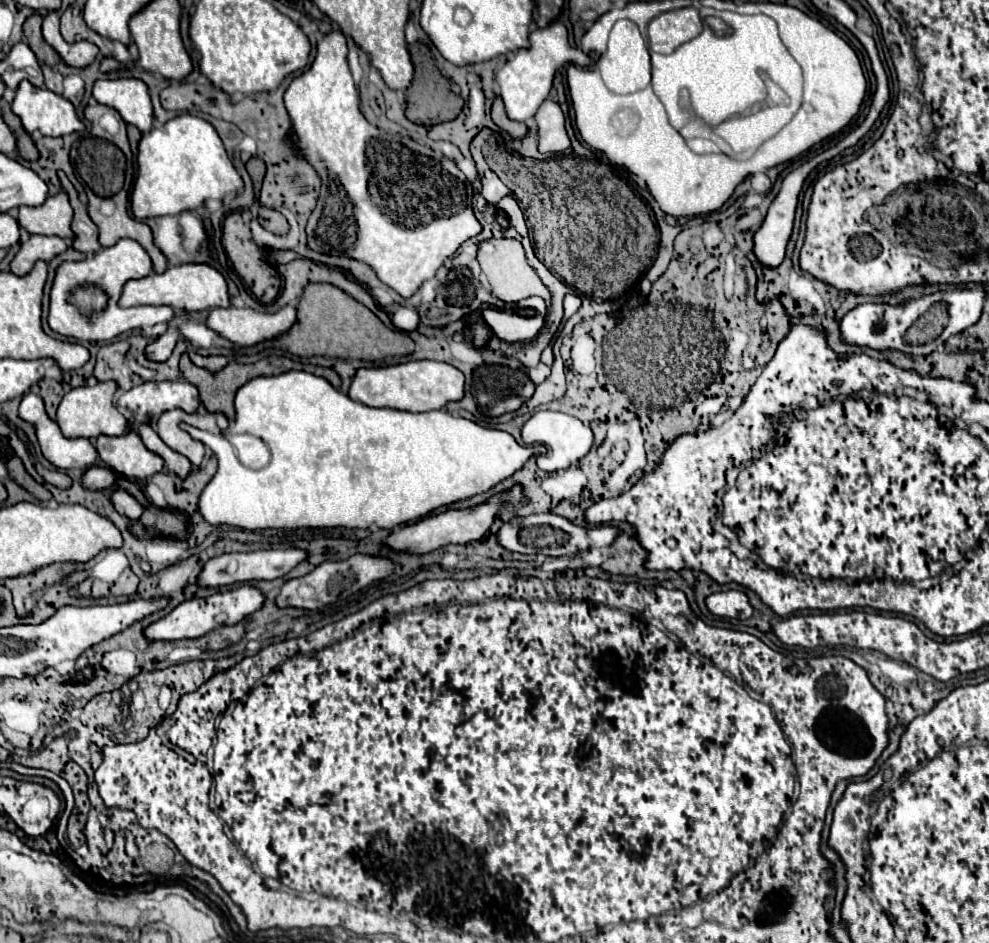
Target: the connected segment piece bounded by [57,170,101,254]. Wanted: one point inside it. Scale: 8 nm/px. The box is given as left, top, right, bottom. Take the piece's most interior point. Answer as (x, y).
(85, 240)

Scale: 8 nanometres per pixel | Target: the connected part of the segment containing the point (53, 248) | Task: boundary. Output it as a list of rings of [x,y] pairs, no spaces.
[[[29,236],[29,240],[21,244],[19,252],[11,260],[11,272],[17,276],[25,276],[37,260],[49,262],[65,250],[67,242],[59,236]]]

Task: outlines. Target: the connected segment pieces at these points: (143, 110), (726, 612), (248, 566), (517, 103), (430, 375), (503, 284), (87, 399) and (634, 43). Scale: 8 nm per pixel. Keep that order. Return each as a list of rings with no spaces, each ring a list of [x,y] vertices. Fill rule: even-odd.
[[[135,78],[97,80],[93,96],[99,104],[115,108],[127,124],[135,124],[141,132],[153,128],[153,104],[145,82]]]
[[[727,590],[727,592],[717,592],[711,594],[705,600],[709,612],[713,612],[715,616],[721,618],[749,618],[753,615],[753,607],[749,603],[749,599],[745,596],[745,592],[739,590]]]
[[[297,548],[287,550],[259,550],[259,552],[243,552],[243,554],[221,554],[207,560],[197,576],[197,586],[201,588],[219,588],[235,582],[251,582],[251,580],[275,580],[285,576],[291,568],[295,568],[307,554]]]
[[[553,22],[549,28],[537,28],[529,34],[529,48],[519,48],[515,56],[497,72],[497,84],[501,90],[501,98],[505,102],[507,116],[511,120],[527,120],[525,112],[537,112],[541,100],[547,98],[553,76],[559,68],[568,64],[587,66],[589,58],[578,48],[571,48],[567,42],[567,30],[561,22]]]
[[[411,360],[383,368],[359,368],[347,394],[351,400],[365,406],[385,406],[405,412],[431,412],[441,410],[451,400],[463,398],[463,374],[457,368],[435,360]]]
[[[489,238],[479,244],[477,260],[481,264],[481,270],[489,278],[489,284],[493,286],[493,294],[503,302],[519,302],[527,296],[541,296],[547,304],[551,302],[549,290],[541,284],[539,276],[533,272],[533,268],[527,264],[525,252],[521,242],[511,238]]]
[[[113,380],[109,382],[97,382],[93,388],[75,388],[67,392],[57,408],[57,424],[65,438],[89,438],[89,436],[121,436],[127,428],[125,416],[117,410],[113,396],[117,392],[117,384]]]
[[[619,20],[611,34],[609,34],[609,46],[607,52],[599,60],[601,66],[601,76],[605,86],[615,92],[615,94],[631,94],[637,90],[643,90],[645,86],[651,84],[651,60],[649,60],[649,50],[647,44],[631,20]]]

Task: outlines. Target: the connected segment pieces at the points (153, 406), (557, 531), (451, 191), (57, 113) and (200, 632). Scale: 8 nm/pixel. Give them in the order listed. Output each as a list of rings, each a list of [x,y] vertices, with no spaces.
[[[145,382],[131,388],[119,400],[119,406],[129,408],[139,416],[161,416],[167,410],[181,408],[185,412],[195,412],[199,406],[199,392],[189,382]]]
[[[533,514],[533,516],[517,516],[509,520],[507,524],[501,526],[499,530],[499,544],[503,544],[511,552],[521,552],[521,554],[545,554],[545,556],[575,556],[581,550],[589,548],[609,548],[621,534],[621,528],[605,524],[605,526],[593,526],[593,528],[583,528],[573,524],[571,520],[557,516],[557,514]]]
[[[335,30],[335,32],[329,32],[323,36],[323,40],[319,40],[317,44],[317,56],[311,64],[309,70],[305,70],[303,74],[295,76],[289,84],[289,88],[285,90],[285,108],[289,112],[289,118],[291,118],[291,130],[287,132],[285,136],[285,142],[291,146],[291,150],[299,156],[303,156],[313,168],[315,172],[319,174],[321,178],[321,188],[319,188],[319,198],[317,198],[317,206],[315,210],[311,212],[309,216],[309,222],[307,222],[307,236],[309,236],[309,248],[317,250],[317,252],[325,252],[325,254],[335,254],[335,256],[353,256],[365,264],[369,264],[377,278],[387,284],[389,288],[393,288],[397,294],[401,294],[403,298],[409,298],[417,292],[417,288],[431,280],[437,272],[437,268],[443,264],[445,258],[453,256],[453,252],[469,238],[477,236],[481,232],[481,224],[477,222],[477,218],[473,216],[473,210],[471,210],[471,186],[465,178],[465,174],[455,166],[453,160],[447,160],[443,156],[437,156],[427,144],[419,144],[407,136],[401,136],[401,134],[385,134],[381,130],[377,130],[375,126],[371,126],[361,110],[359,110],[359,92],[355,90],[355,82],[353,82],[353,76],[349,72],[349,66],[347,66],[347,42],[345,42],[345,36]]]
[[[23,80],[17,90],[15,90],[15,100],[13,100],[13,112],[21,118],[25,130],[29,134],[37,134],[41,132],[43,136],[65,136],[77,130],[83,130],[85,126],[79,122],[75,108],[69,100],[65,100],[63,96],[47,90],[47,88],[37,88],[33,86],[29,80]]]
[[[239,586],[229,592],[217,592],[209,598],[193,598],[187,602],[181,602],[177,608],[173,608],[165,618],[149,624],[143,630],[143,636],[147,642],[171,642],[171,640],[183,640],[183,638],[201,638],[209,634],[211,630],[217,630],[221,626],[233,626],[251,612],[255,612],[263,604],[263,594],[253,586]]]

